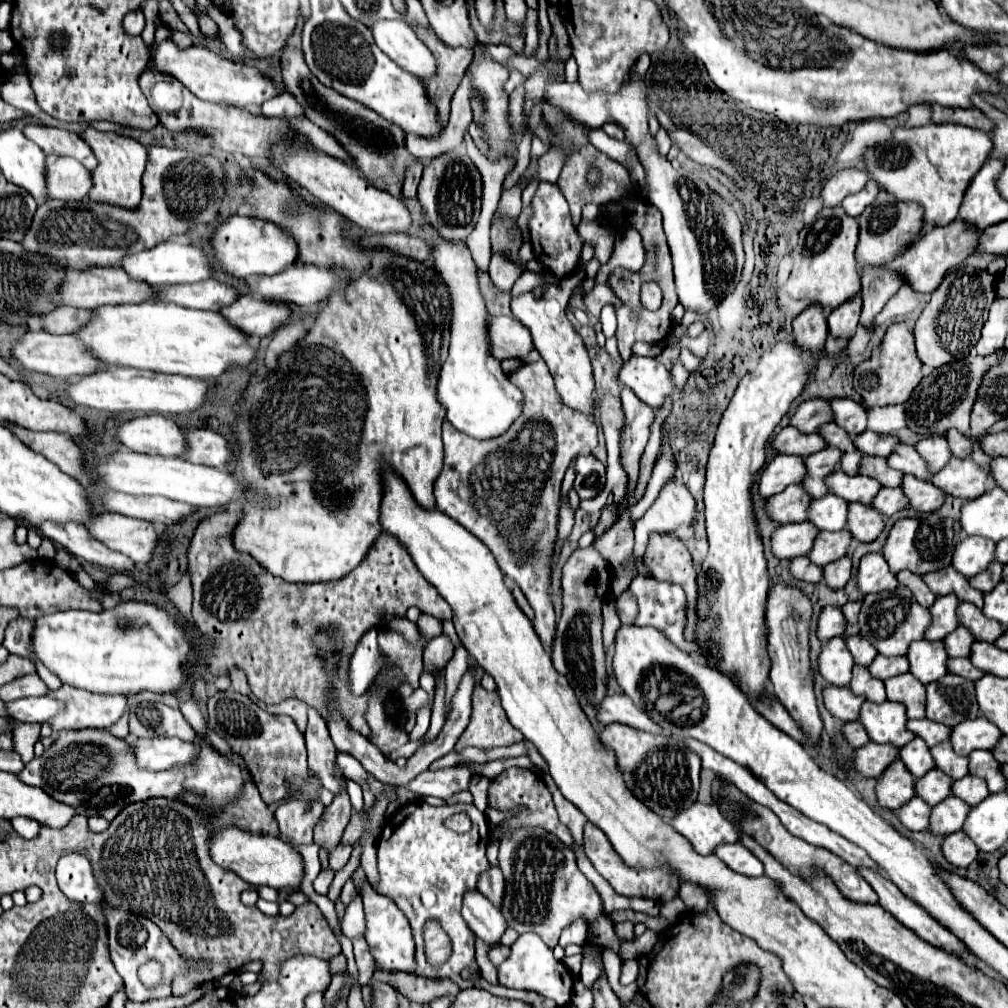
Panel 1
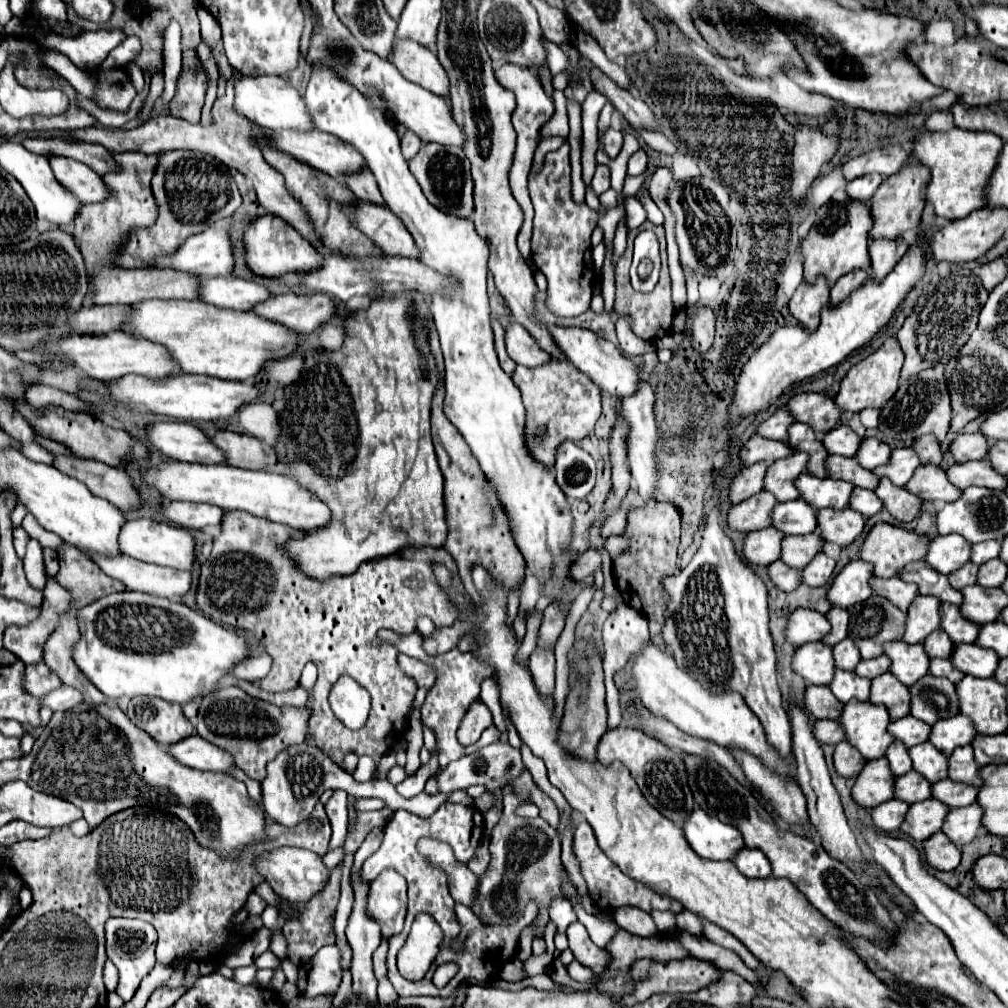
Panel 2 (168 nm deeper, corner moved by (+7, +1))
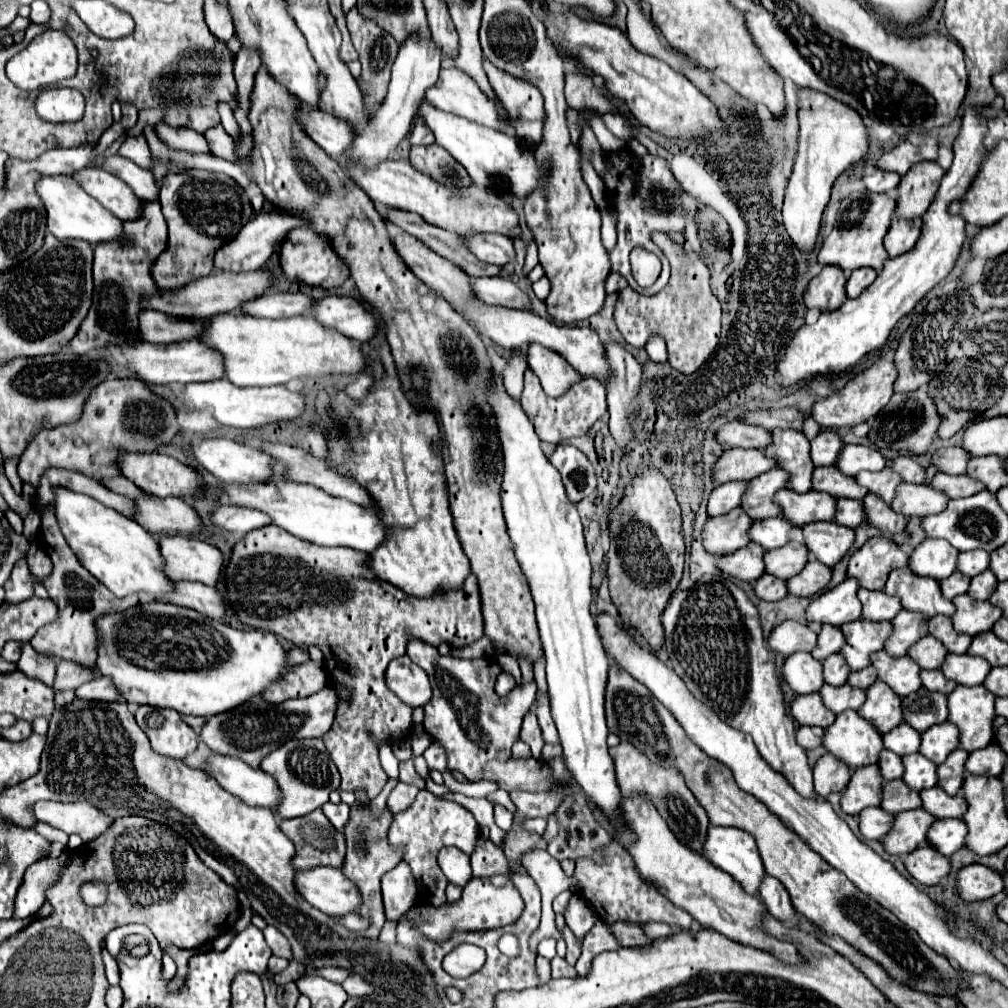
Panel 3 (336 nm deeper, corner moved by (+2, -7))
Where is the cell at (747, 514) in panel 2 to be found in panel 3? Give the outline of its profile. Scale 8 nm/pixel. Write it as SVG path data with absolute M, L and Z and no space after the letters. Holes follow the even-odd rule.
M734 508L718 518L708 518L704 526L704 548L712 554L732 554L750 542L750 526L752 518L742 508Z

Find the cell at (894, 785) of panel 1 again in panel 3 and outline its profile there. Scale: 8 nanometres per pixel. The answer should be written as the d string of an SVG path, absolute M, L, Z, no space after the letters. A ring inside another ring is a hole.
M862 766L852 774L850 784L842 792L842 812L844 814L860 814L864 808L880 806L882 800L882 774L878 766Z

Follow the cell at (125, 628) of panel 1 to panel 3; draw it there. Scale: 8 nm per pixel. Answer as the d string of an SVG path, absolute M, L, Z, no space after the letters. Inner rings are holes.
M160 602L162 614L154 614L150 604L138 604L124 612L104 614L96 620L98 630L98 660L96 668L102 676L108 676L124 702L148 704L158 708L172 708L180 714L190 716L214 716L232 710L252 696L258 696L270 682L278 680L288 664L284 660L284 650L276 636L262 630L236 630L212 618L206 618L190 608L180 608Z

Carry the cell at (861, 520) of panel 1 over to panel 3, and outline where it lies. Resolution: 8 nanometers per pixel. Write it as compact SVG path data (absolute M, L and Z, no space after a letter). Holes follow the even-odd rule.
M812 522L810 526L802 526L802 530L804 530L804 542L806 542L808 550L810 550L822 564L826 564L826 566L830 566L830 568L836 566L836 564L844 558L844 554L850 550L850 546L854 544L854 538L856 538L856 534L854 534L852 528L842 526L842 524L838 524L838 522Z

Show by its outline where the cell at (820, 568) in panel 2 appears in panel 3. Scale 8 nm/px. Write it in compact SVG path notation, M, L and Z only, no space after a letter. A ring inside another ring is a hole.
M810 560L806 568L788 580L788 592L794 596L814 596L822 592L832 578L832 568L822 566L818 560Z

